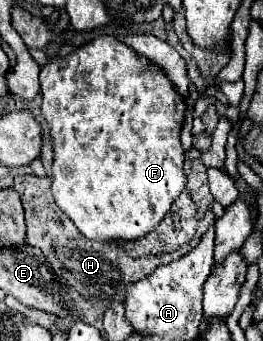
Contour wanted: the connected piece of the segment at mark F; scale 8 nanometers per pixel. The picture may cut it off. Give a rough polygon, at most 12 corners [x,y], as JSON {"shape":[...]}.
{"shape":[[113,36],[41,68],[57,206],[149,234],[187,184],[185,98]]}

